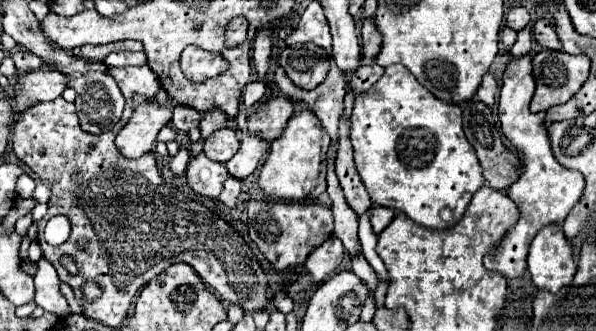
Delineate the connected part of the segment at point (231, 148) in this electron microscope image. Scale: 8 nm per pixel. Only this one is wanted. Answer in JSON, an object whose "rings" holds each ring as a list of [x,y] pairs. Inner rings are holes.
{"rings":[[[229,127],[225,129],[217,129],[213,131],[207,139],[205,139],[205,145],[203,145],[203,153],[213,159],[213,161],[219,161],[219,163],[227,163],[239,149],[239,139],[237,139],[237,133]]]}

